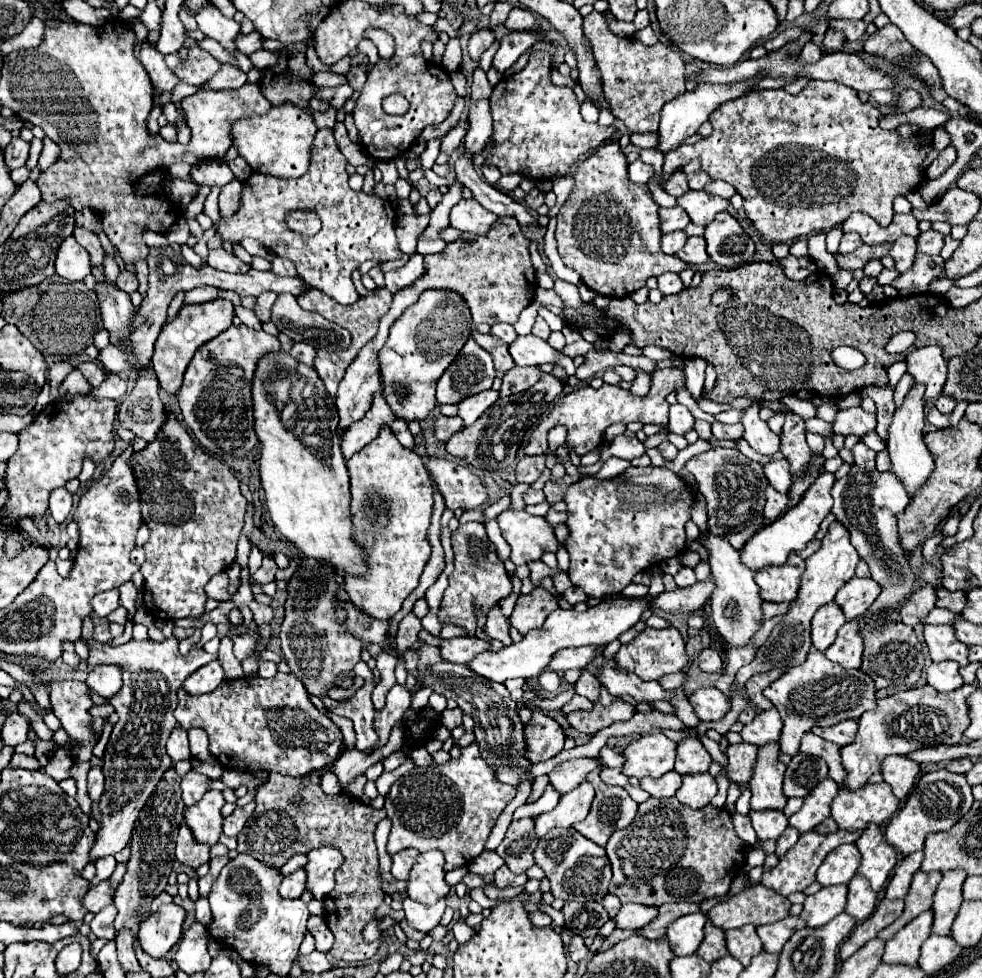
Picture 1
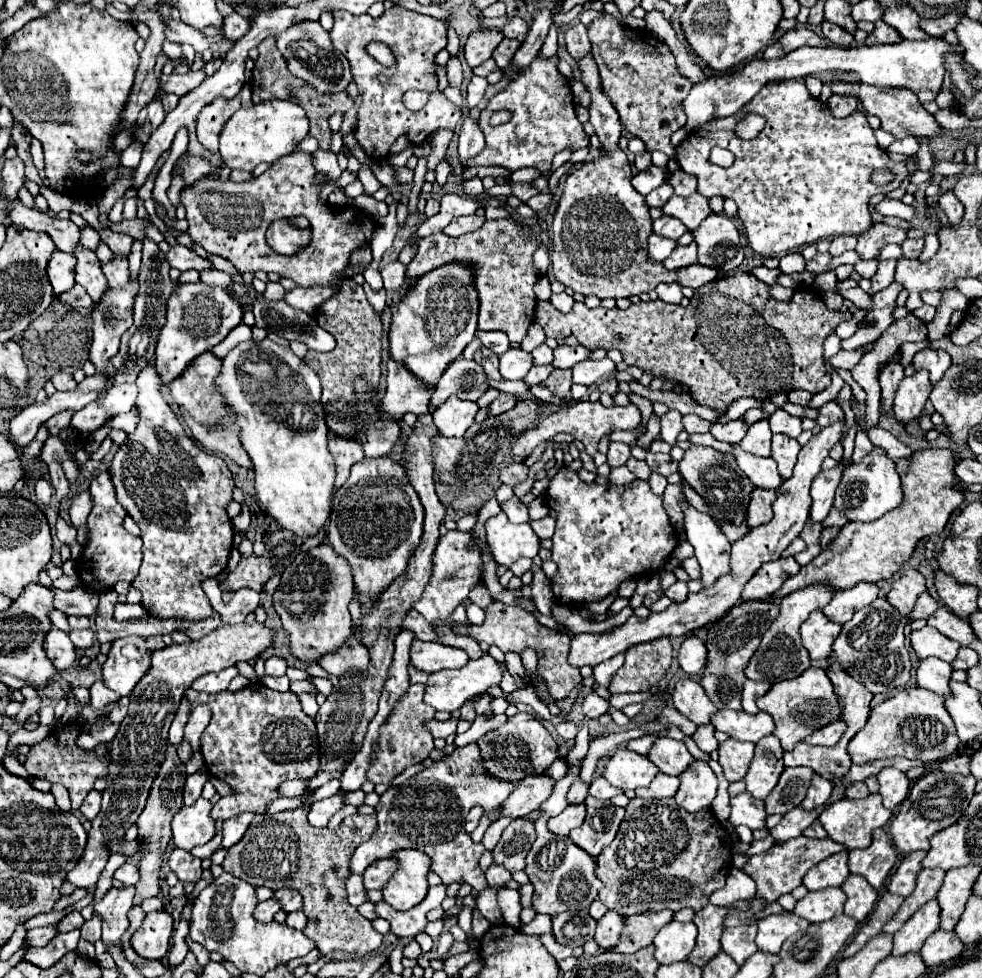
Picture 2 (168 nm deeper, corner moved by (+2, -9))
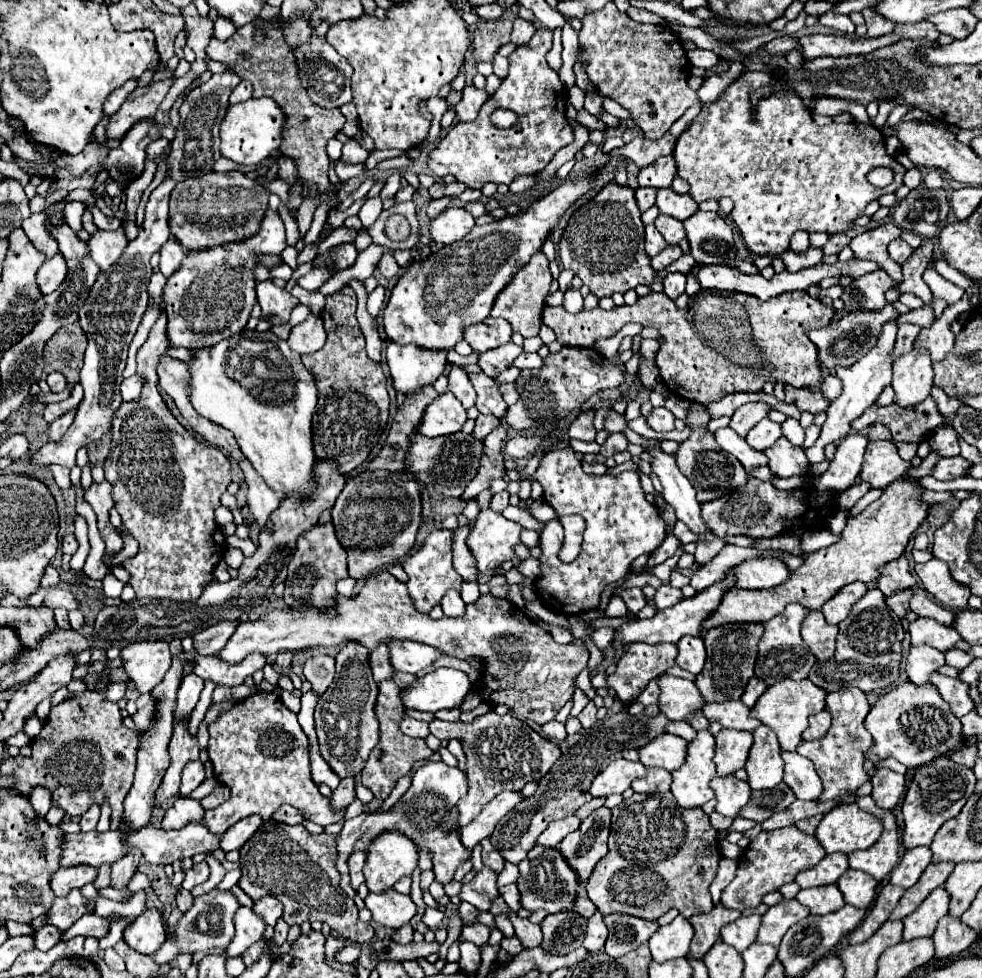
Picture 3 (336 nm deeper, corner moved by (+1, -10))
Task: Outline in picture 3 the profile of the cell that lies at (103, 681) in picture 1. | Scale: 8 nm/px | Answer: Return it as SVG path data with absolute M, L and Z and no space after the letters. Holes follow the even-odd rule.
M163 640L135 642L121 650L123 672L137 692L149 692L161 682L171 666L169 644Z

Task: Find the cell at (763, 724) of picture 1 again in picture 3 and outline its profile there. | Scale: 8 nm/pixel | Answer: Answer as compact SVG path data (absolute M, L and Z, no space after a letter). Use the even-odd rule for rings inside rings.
M741 700L705 704L703 716L709 722L719 722L723 728L733 728L733 730L753 732L753 730L757 730L761 726L761 722L751 716L751 710Z

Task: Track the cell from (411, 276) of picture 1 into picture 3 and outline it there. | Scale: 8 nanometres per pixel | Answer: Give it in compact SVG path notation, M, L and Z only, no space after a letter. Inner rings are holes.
M385 254L385 258L381 258L377 270L379 270L387 280L391 280L391 278L395 278L395 276L401 272L401 266L395 262L395 258L393 258L391 254Z

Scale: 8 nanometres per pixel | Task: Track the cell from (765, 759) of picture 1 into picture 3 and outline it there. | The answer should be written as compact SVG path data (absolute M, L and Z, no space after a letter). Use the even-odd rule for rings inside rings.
M759 726L753 732L753 746L745 770L749 774L747 782L753 790L775 788L783 780L781 748L773 730L767 726Z

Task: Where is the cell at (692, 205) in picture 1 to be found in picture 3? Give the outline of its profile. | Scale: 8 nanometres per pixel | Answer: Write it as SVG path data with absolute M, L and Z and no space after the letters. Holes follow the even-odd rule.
M663 188L657 192L657 208L661 210L661 214L673 216L677 220L685 220L699 210L699 204L689 194L679 196L671 188Z

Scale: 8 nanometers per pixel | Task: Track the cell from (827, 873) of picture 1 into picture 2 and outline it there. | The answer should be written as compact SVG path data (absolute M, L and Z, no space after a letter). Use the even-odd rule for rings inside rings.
M840 851L828 859L820 861L816 867L812 867L804 875L802 885L808 887L810 891L818 891L818 889L826 889L826 887L840 887L848 875L850 875L848 851Z

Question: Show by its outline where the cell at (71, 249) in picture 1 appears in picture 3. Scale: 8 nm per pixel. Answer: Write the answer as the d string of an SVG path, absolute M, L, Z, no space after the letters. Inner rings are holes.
M55 254L53 258L47 258L41 264L41 268L37 272L37 284L41 286L43 294L51 294L61 286L61 282L65 280L67 274L69 274L69 268L67 268L63 254Z

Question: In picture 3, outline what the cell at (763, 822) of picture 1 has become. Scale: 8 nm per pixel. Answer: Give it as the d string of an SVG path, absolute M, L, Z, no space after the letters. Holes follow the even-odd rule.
M717 776L713 780L713 790L715 790L715 798L717 798L715 810L723 816L733 818L733 820L739 818L741 808L751 798L751 786L747 782L737 780L735 776L729 776L729 778Z

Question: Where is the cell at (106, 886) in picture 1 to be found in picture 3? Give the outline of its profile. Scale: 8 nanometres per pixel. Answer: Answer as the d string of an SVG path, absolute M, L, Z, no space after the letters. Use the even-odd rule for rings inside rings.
M43 926L37 934L35 934L35 946L39 950L49 950L51 946L55 946L61 940L63 932L57 926Z

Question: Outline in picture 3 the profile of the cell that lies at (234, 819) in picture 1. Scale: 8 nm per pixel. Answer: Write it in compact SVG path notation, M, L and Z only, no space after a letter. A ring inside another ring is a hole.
M255 814L253 816L247 816L247 818L243 818L241 822L237 822L237 824L233 824L231 826L231 830L229 832L225 832L223 834L223 838L221 838L221 850L223 852L229 852L229 850L239 850L251 836L253 836L253 832L261 826L261 818L257 818Z

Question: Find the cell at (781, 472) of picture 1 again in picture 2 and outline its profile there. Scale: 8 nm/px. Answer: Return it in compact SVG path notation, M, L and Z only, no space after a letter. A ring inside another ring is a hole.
M732 445L732 455L736 457L738 467L746 473L746 477L762 489L778 489L782 479L778 475L776 461L772 457L758 457L752 453L746 453L740 445Z

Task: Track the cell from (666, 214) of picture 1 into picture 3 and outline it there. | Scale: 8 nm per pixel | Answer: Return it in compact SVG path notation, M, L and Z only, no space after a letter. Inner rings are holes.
M659 214L657 220L655 220L655 226L669 244L679 244L685 238L683 222L679 222L677 218L669 218L665 214Z

